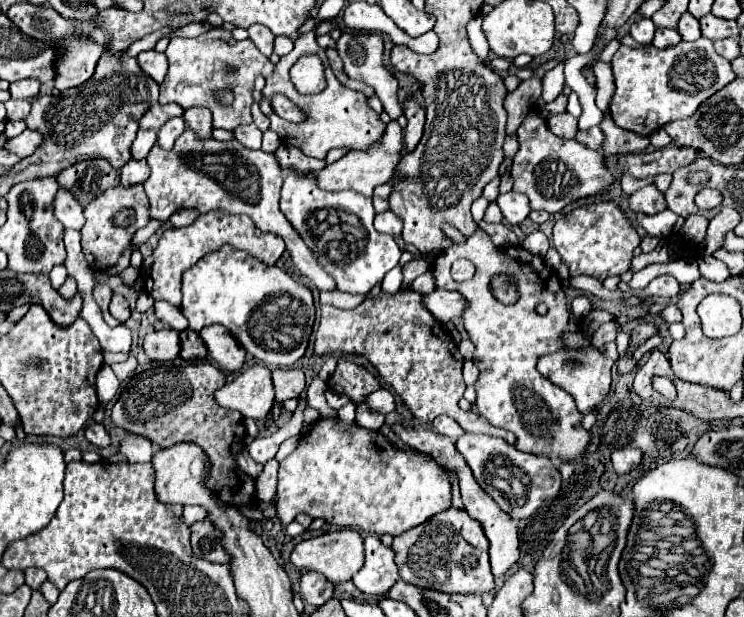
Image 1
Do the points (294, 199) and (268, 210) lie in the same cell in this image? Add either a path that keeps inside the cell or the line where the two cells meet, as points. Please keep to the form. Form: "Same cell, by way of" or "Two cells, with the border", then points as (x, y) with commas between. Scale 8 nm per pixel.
Two cells, with the border (285, 173), (279, 202), (280, 209), (286, 216), (286, 219), (292, 224), (292, 227), (298, 231), (304, 243), (307, 243), (307, 246), (312, 251)

